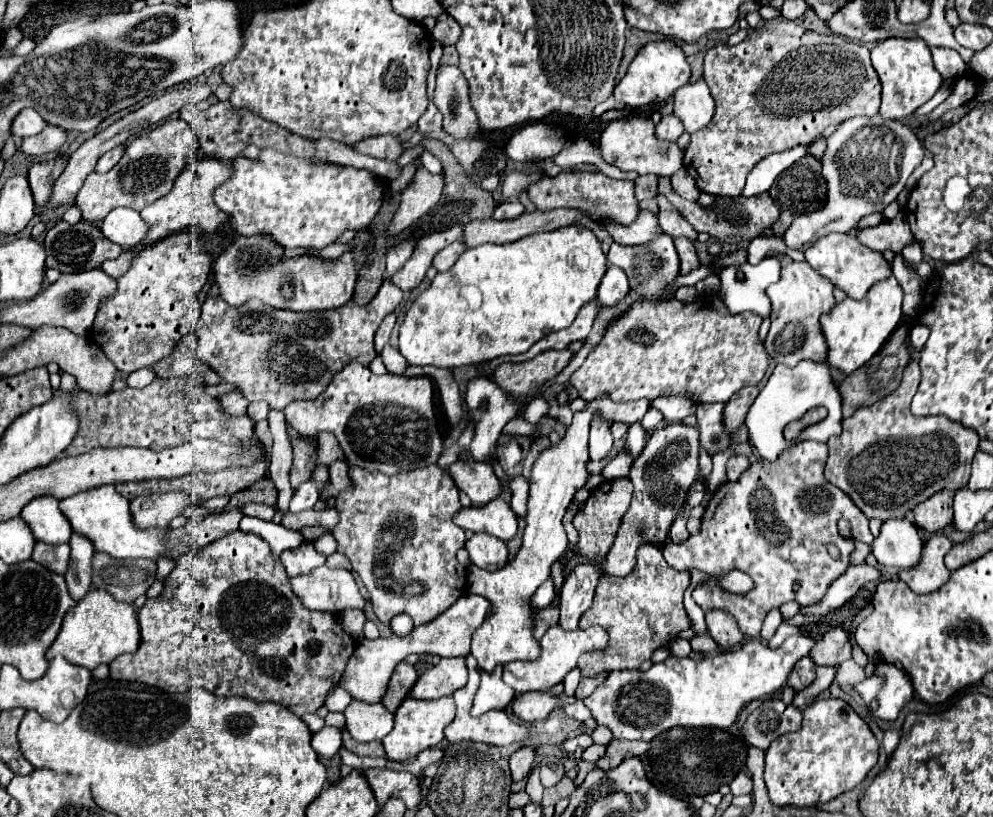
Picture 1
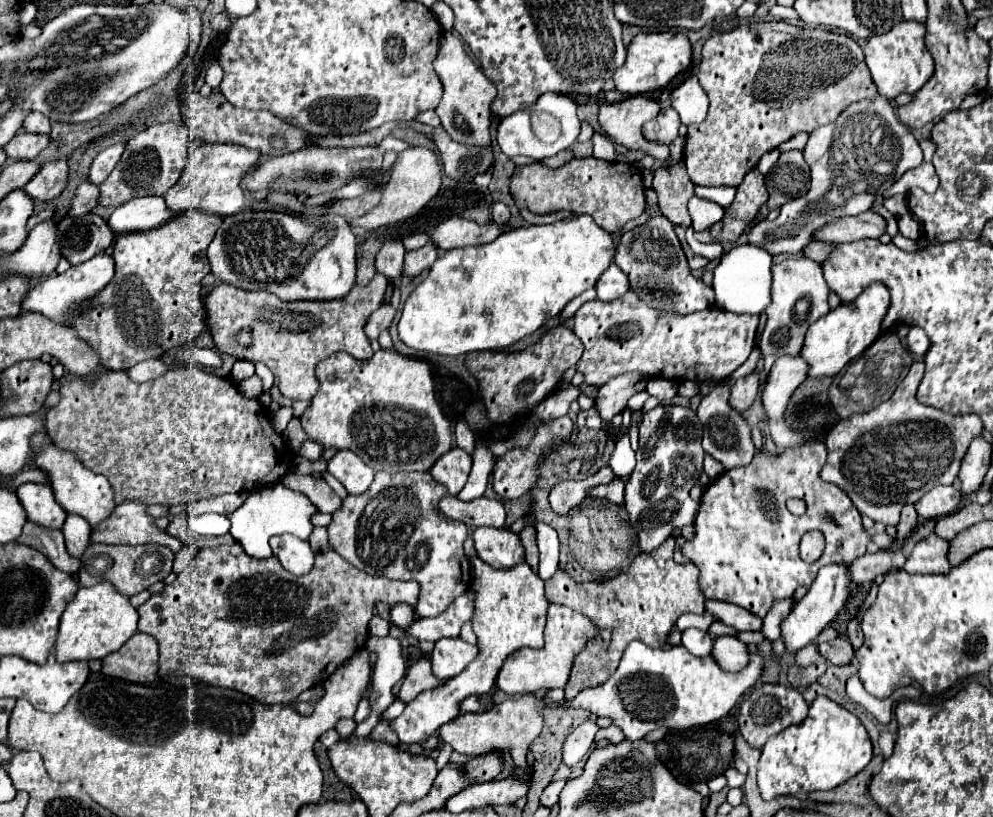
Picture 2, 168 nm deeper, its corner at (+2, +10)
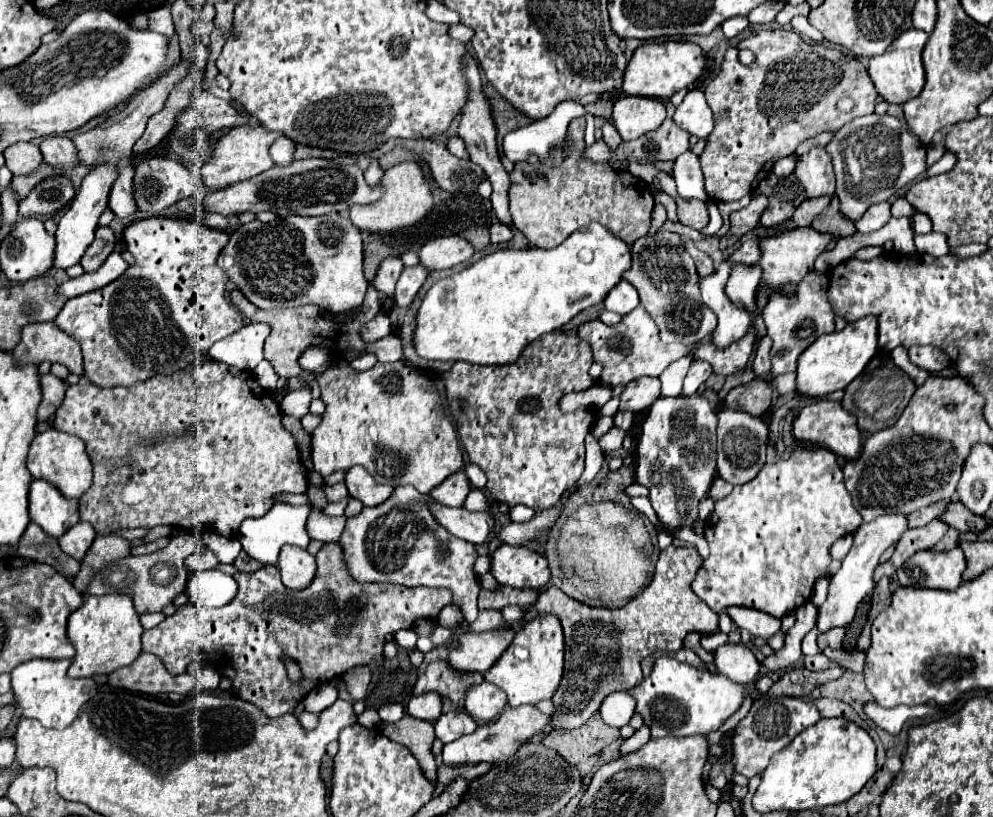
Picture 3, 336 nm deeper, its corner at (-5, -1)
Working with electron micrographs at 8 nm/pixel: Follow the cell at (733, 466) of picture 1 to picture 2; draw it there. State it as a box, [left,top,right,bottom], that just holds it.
[697,385,755,469]

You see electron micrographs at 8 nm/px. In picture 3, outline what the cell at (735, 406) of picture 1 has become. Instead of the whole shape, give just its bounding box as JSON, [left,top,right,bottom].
[724,380,772,418]

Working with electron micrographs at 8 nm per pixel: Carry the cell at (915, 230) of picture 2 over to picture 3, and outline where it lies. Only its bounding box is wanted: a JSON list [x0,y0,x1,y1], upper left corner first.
[912,212,932,234]

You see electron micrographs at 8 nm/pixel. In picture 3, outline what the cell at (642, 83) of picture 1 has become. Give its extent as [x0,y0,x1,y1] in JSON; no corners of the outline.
[622,42,704,98]

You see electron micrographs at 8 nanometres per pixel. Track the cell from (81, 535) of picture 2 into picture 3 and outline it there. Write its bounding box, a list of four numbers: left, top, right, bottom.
[58,522,96,560]

